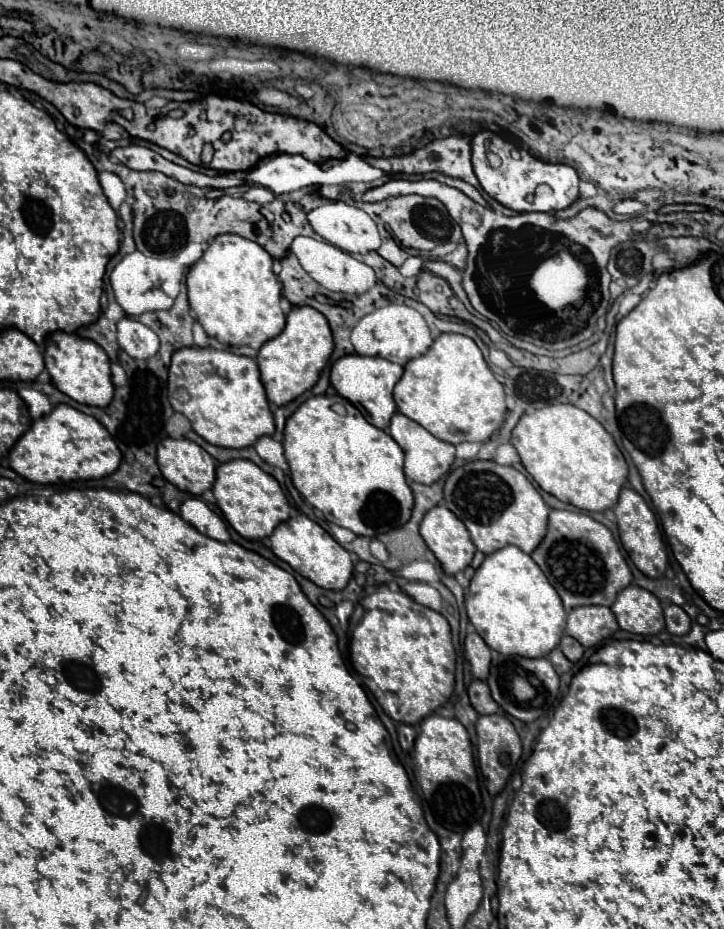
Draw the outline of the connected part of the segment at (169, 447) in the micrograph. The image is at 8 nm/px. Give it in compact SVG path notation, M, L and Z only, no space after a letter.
M163 439L157 447L157 465L169 483L195 497L213 487L215 459L189 439Z

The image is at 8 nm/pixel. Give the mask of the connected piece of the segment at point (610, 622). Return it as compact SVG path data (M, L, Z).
M587 605L575 607L567 615L567 635L577 639L583 647L595 647L609 639L619 629L609 607Z

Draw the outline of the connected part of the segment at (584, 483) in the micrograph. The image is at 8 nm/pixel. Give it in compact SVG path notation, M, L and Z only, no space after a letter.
M549 405L537 409L531 415L523 415L513 429L511 445L517 449L523 467L527 473L539 483L539 487L563 503L571 503L583 511L605 511L617 505L619 493L627 481L627 463L615 445L613 437L605 431L605 427L593 419L589 413L573 407L573 405Z

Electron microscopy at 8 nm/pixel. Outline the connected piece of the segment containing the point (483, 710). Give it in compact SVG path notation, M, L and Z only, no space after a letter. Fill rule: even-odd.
M473 681L467 691L469 691L471 705L479 715L493 715L499 711L499 705L495 705L495 701L491 701L491 693L483 681Z

